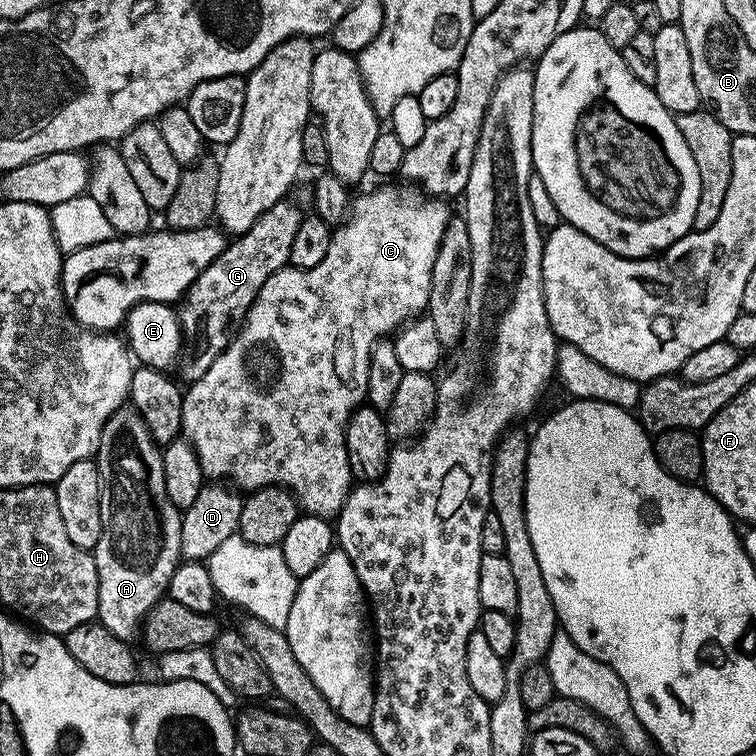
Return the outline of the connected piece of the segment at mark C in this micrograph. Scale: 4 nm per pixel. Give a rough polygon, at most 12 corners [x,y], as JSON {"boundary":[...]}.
{"boundary":[[388,182],[270,274],[182,436],[205,477],[335,518],[372,347],[450,219]]}

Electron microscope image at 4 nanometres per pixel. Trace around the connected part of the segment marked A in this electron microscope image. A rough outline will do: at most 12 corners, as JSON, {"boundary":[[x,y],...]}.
{"boundary":[[135,408],[94,457],[99,623],[126,641],[181,563],[181,509]]}

